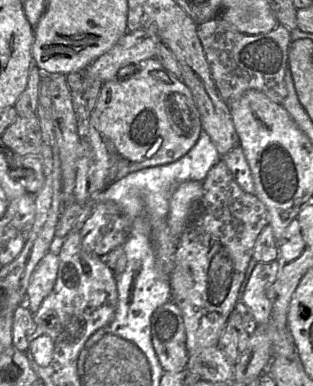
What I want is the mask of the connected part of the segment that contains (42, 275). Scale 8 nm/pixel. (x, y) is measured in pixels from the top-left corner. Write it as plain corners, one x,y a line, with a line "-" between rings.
56,247
49,250
35,268
25,296
25,305
35,313
43,300
54,288
58,273
59,258

